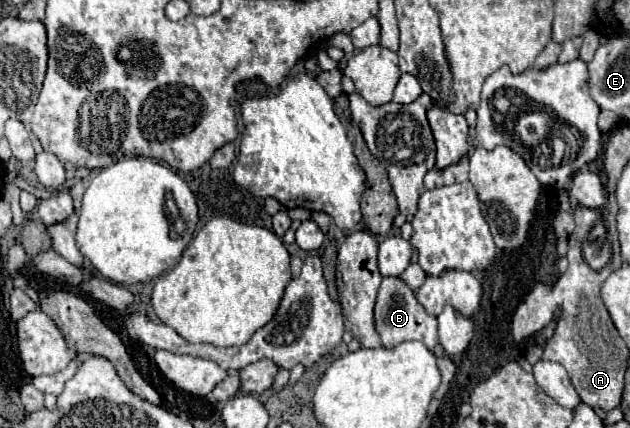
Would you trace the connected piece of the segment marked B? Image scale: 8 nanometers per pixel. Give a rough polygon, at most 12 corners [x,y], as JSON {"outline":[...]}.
{"outline":[[383,277],[375,329],[383,347],[437,345],[437,317],[401,277]]}

